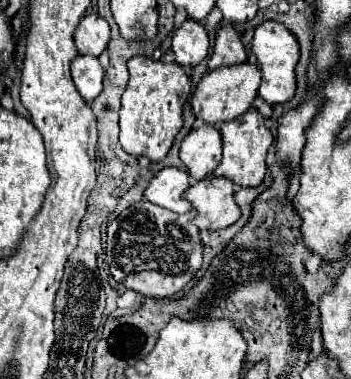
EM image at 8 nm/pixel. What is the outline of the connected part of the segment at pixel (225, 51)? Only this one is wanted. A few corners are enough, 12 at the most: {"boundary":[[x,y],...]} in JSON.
{"boundary":[[218,26],[208,68],[248,60],[232,26]]}

